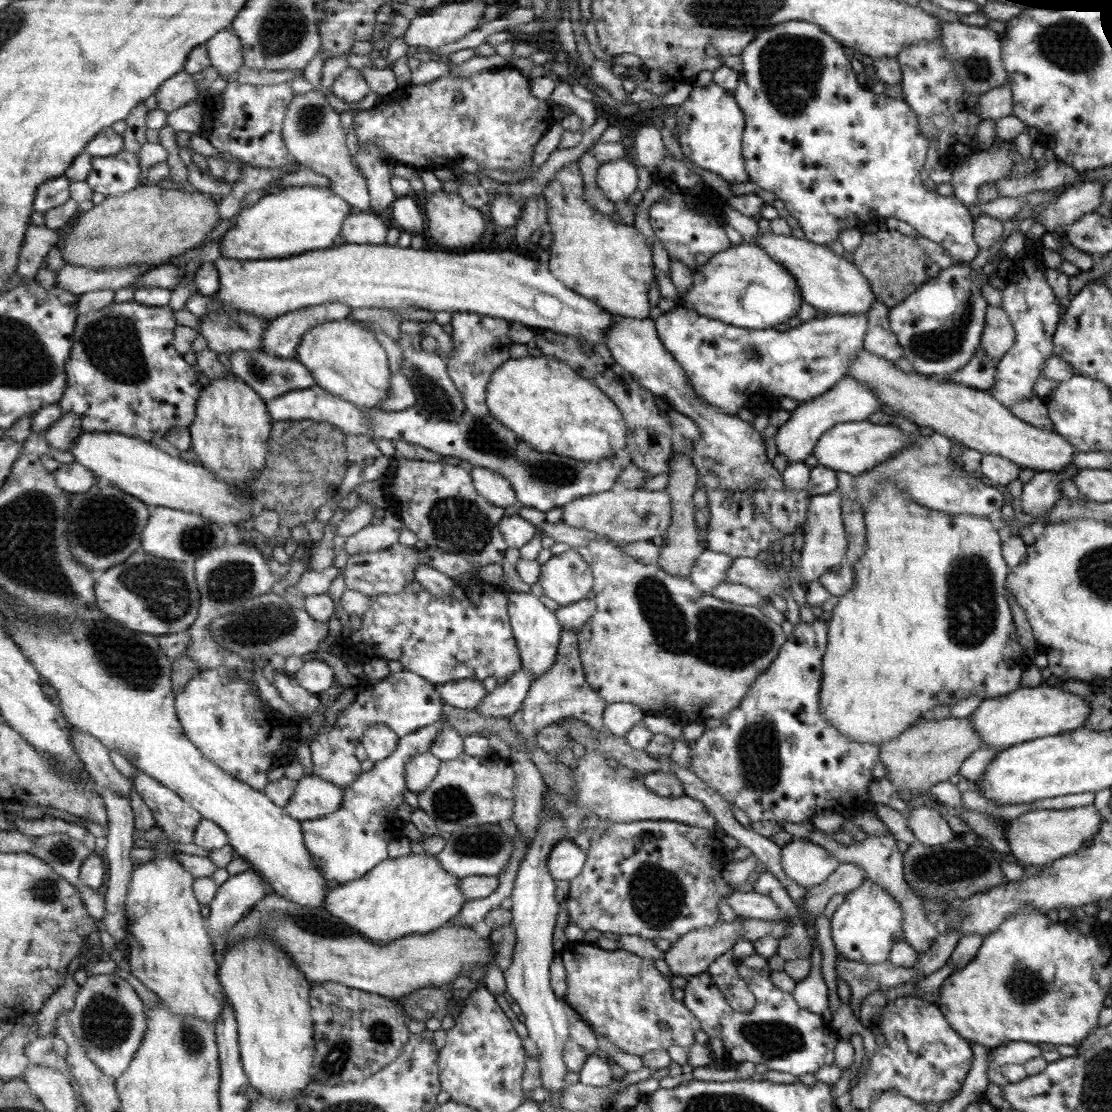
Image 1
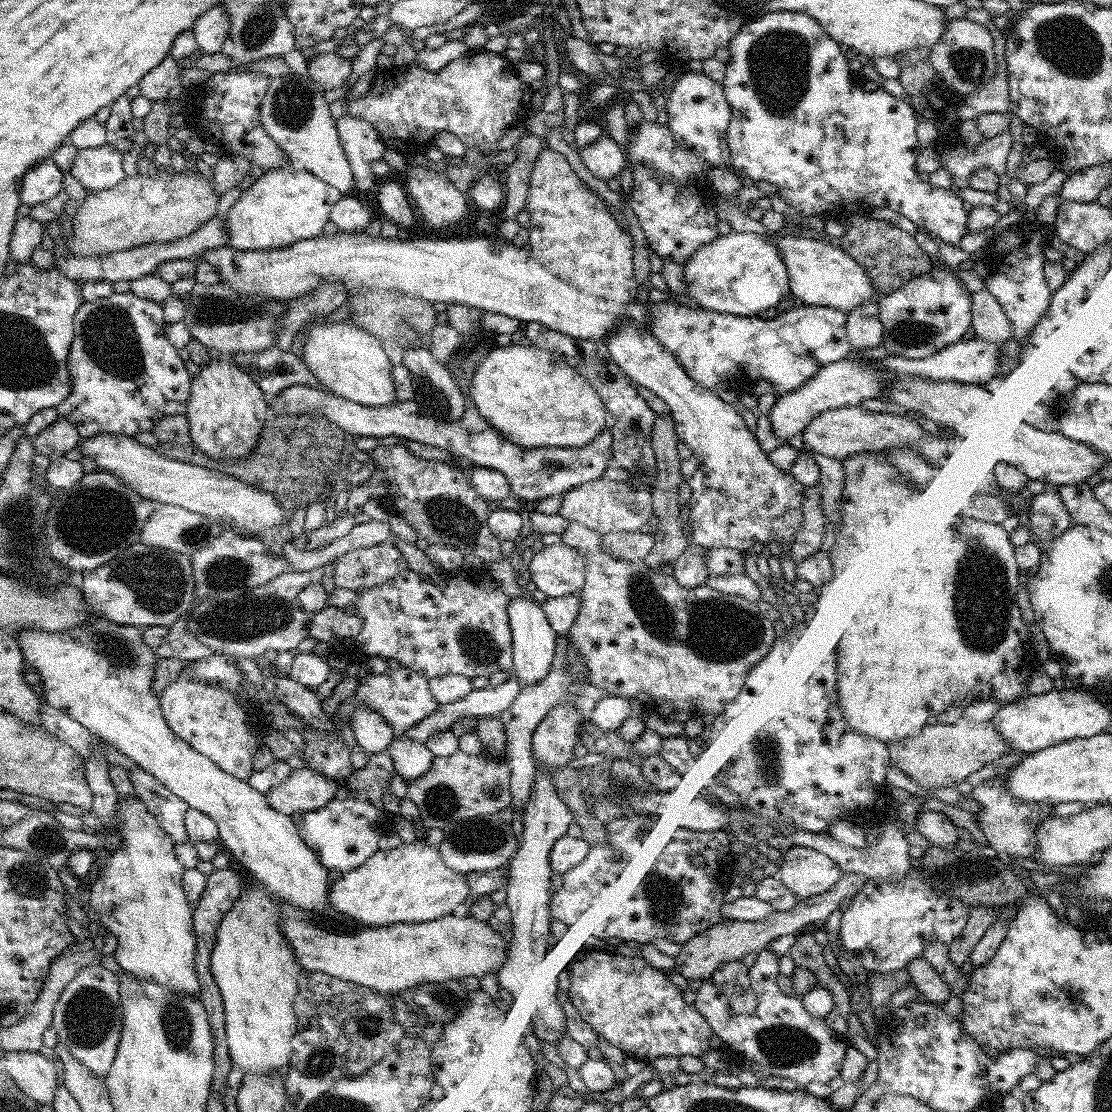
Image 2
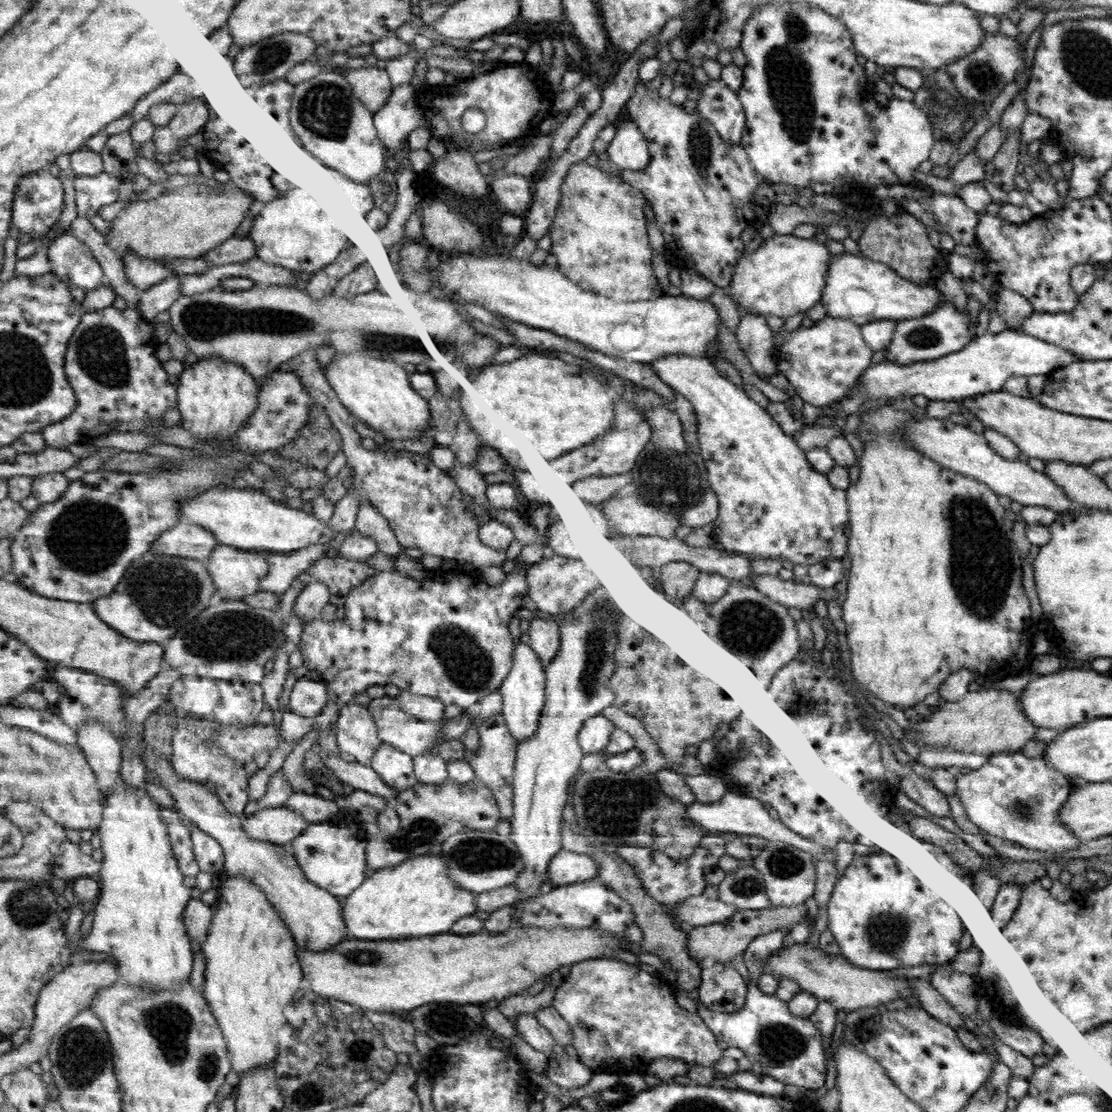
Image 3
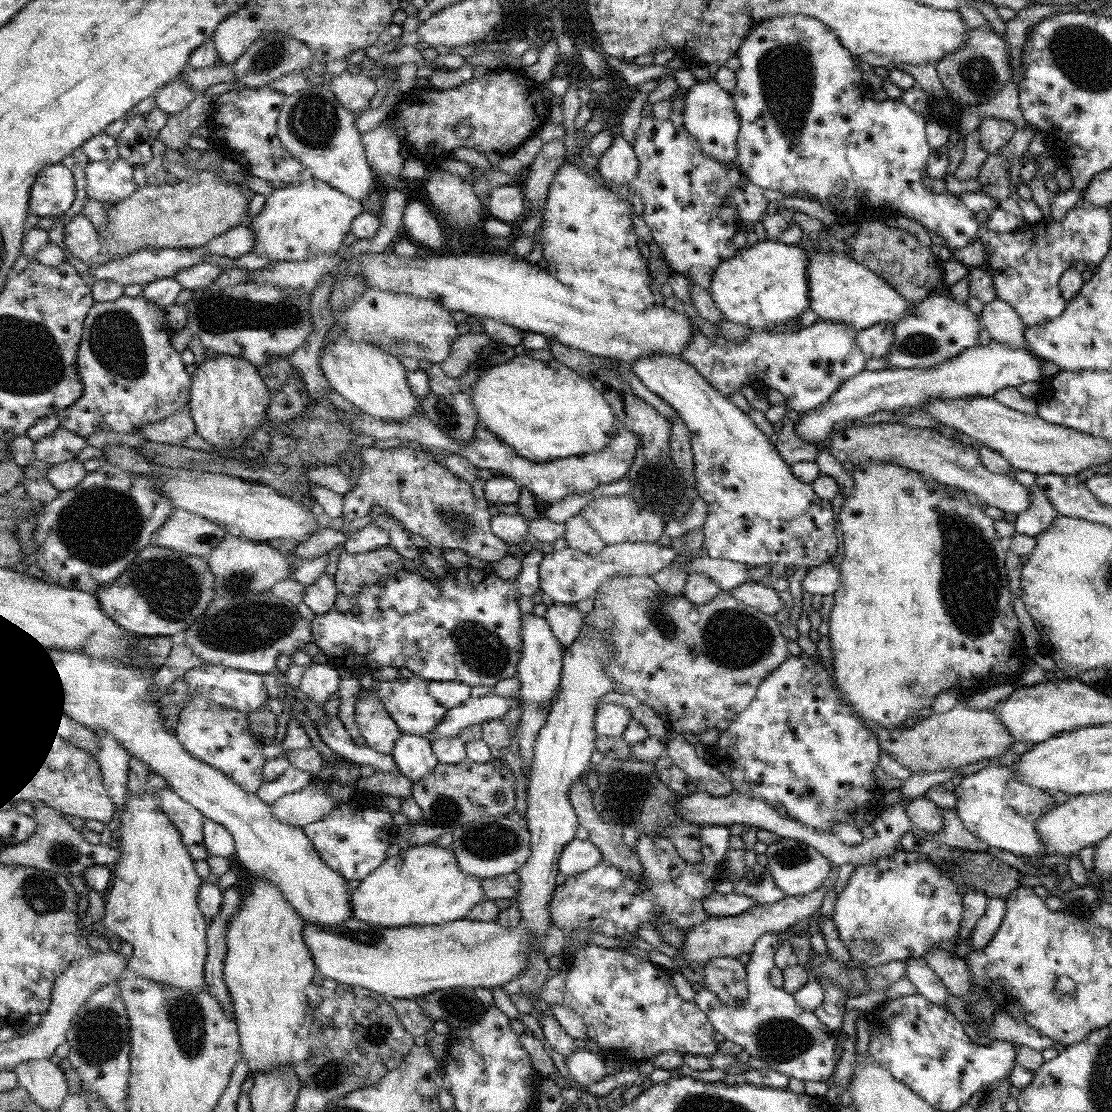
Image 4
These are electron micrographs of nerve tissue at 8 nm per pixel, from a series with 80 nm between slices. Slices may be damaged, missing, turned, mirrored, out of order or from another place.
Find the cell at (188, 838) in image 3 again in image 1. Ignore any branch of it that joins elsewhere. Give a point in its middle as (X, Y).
(177, 819)

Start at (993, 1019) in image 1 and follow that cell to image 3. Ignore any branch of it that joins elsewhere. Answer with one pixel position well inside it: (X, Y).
(1079, 962)

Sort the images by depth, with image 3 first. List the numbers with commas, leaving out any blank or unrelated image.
3, 4, 2, 1

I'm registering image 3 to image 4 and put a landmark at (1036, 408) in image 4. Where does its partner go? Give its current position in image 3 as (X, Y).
(1047, 398)

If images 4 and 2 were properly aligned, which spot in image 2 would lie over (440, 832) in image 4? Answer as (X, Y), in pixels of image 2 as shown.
(433, 827)

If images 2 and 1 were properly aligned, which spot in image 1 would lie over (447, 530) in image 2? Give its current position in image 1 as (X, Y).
(453, 535)

